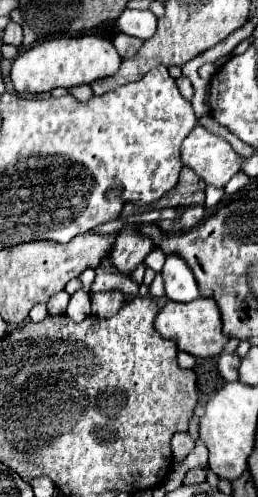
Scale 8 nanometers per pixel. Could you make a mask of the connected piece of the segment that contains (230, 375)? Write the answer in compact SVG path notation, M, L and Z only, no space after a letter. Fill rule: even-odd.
M223 353L219 357L219 373L223 375L225 381L239 381L239 373L237 373L239 363L241 363L241 357L235 353L231 353L231 355Z

